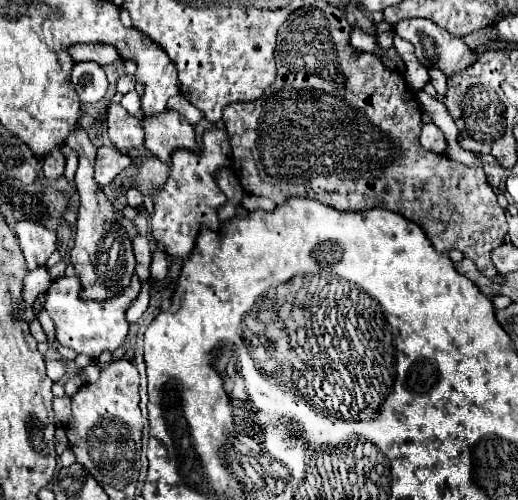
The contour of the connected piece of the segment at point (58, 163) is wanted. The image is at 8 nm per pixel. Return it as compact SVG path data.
M53 152L43 160L43 176L47 180L61 178L63 170L65 170L65 156L61 152Z

